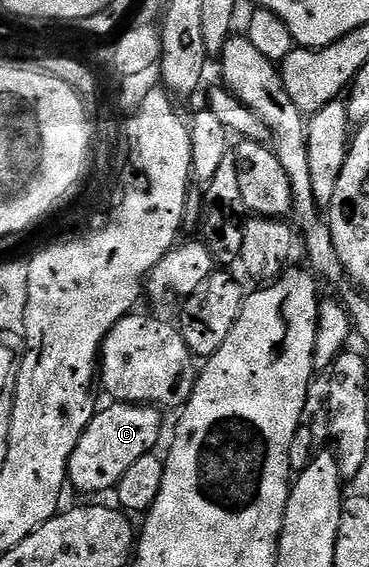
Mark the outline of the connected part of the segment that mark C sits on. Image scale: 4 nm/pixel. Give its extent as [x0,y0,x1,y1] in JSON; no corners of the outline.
[67,402,163,494]

